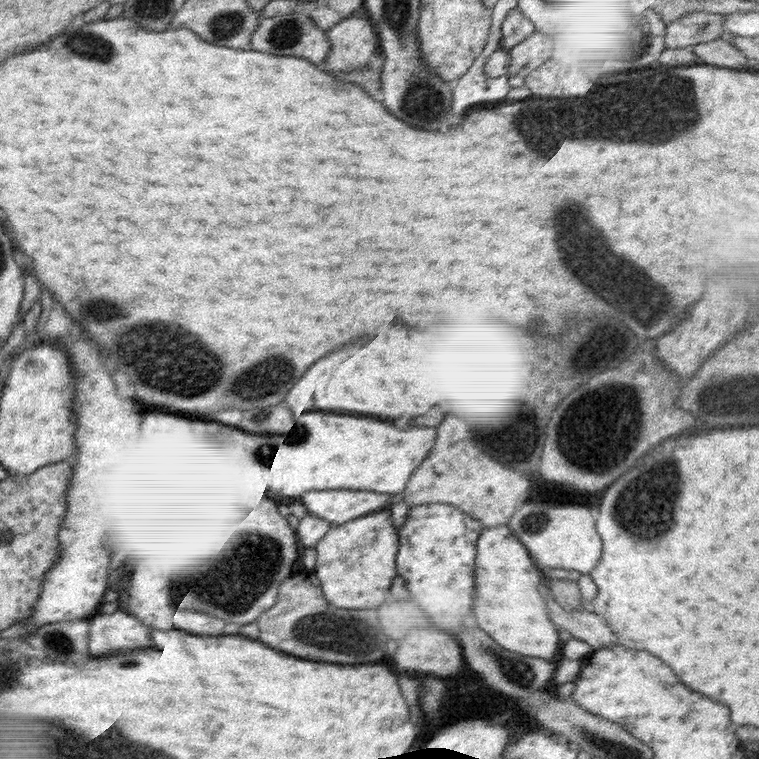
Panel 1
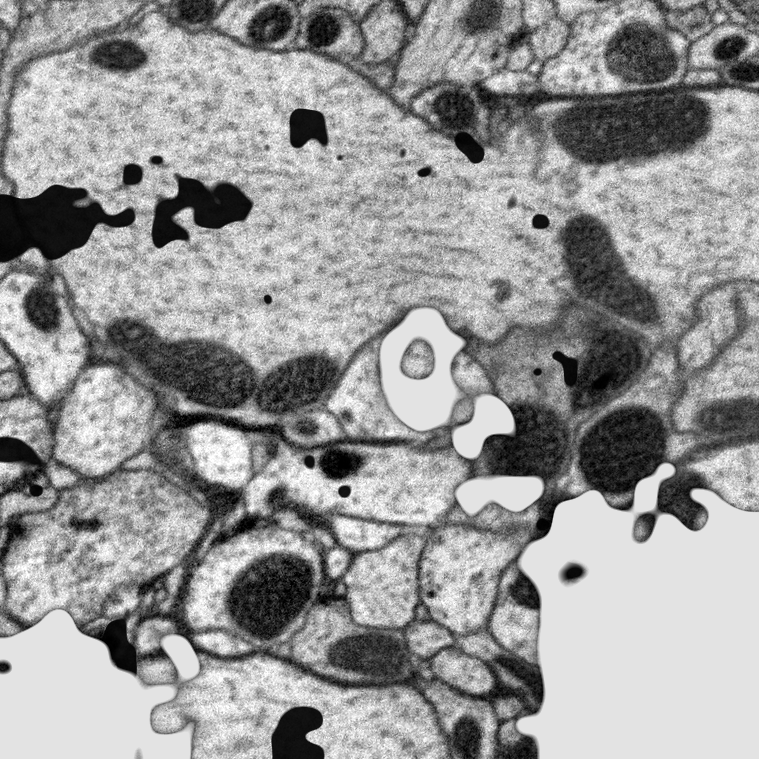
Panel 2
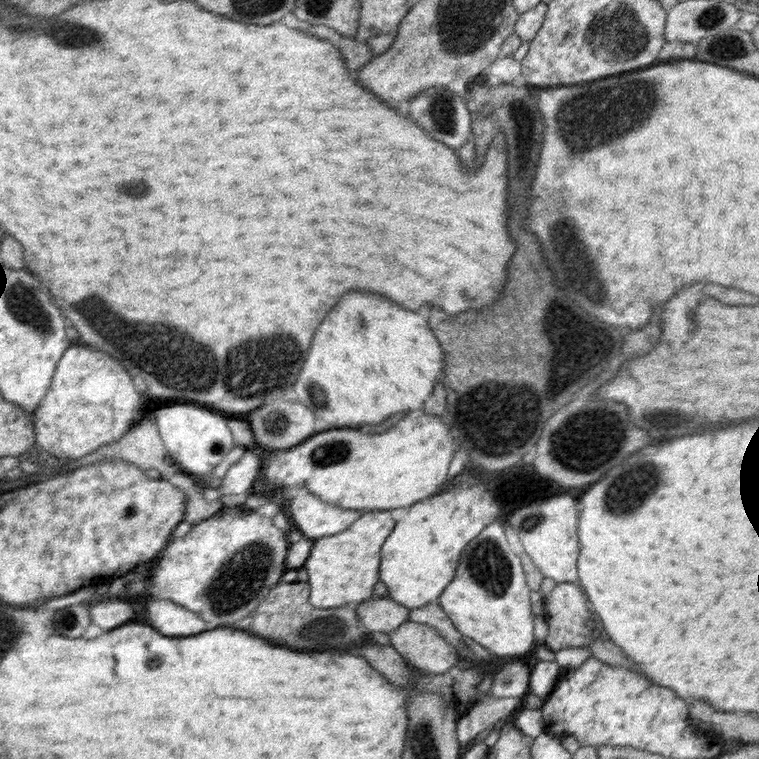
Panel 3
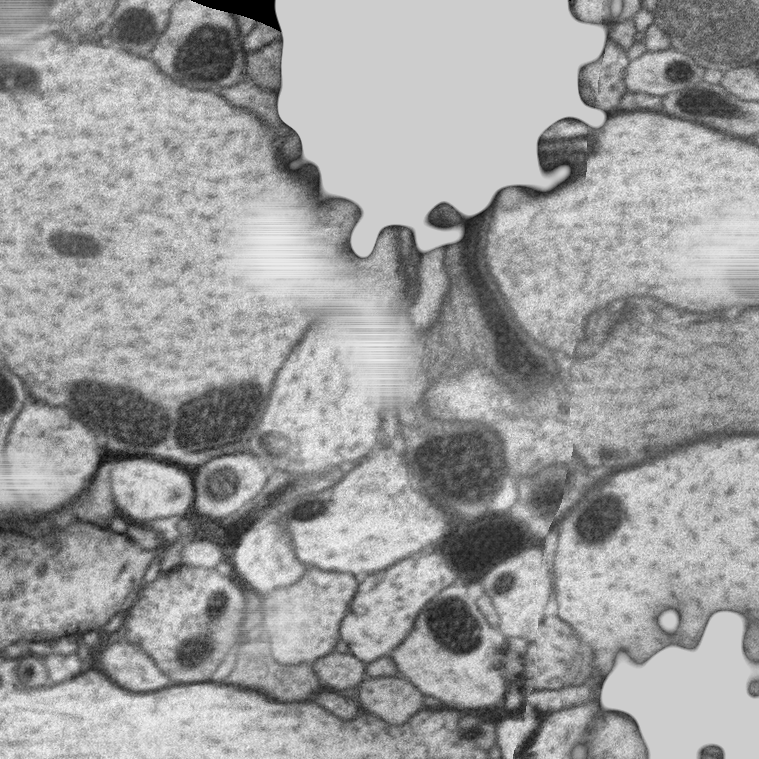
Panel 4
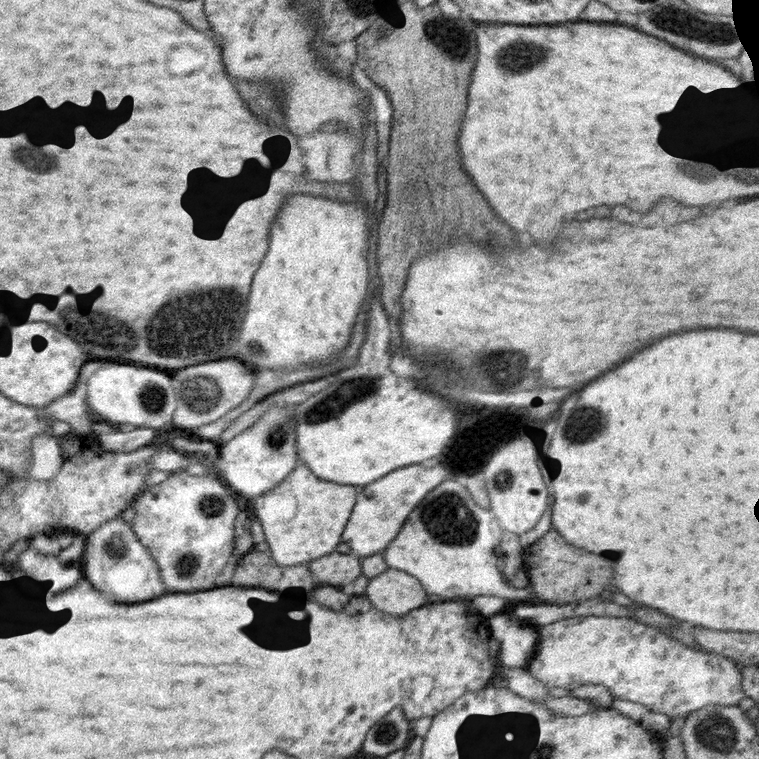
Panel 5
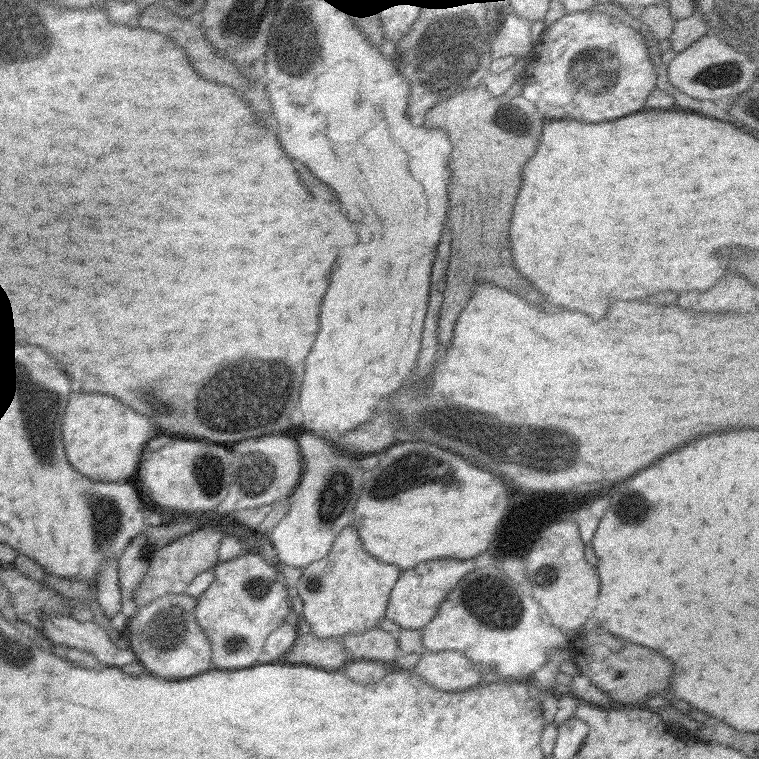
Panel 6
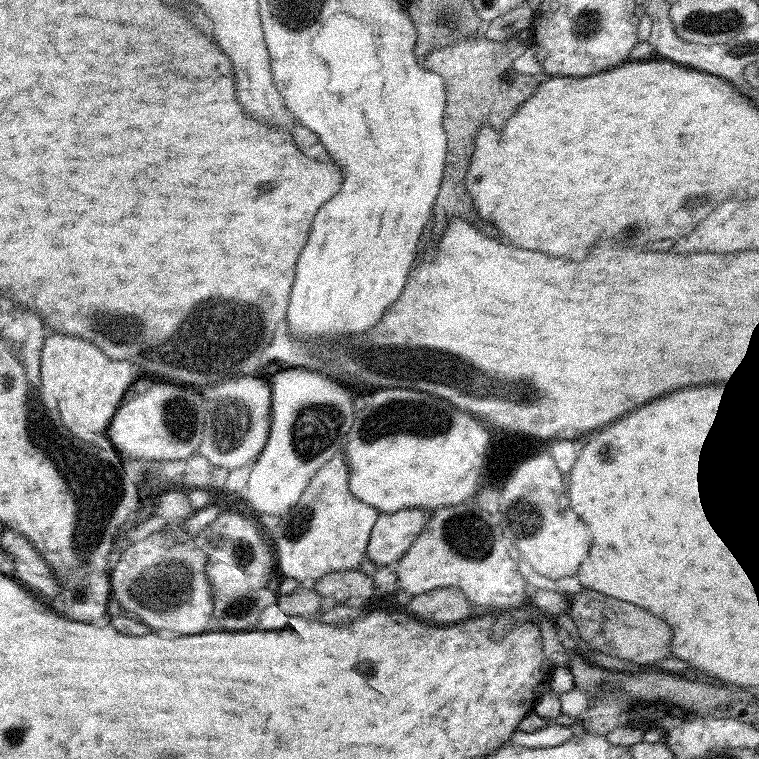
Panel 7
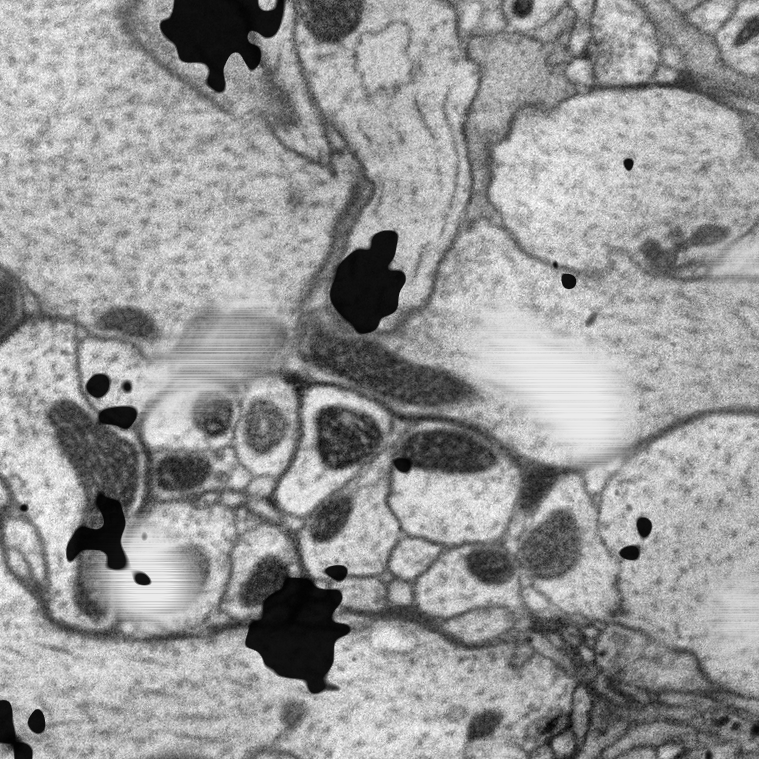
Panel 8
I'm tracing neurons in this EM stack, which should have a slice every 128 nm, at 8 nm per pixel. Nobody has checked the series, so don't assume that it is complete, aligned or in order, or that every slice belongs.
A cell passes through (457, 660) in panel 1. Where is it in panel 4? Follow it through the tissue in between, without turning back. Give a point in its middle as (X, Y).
(394, 700)

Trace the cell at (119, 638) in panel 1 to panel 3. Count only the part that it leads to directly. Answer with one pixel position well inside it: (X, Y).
(110, 615)

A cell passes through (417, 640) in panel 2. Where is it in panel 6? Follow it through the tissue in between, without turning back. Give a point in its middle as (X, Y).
(378, 645)

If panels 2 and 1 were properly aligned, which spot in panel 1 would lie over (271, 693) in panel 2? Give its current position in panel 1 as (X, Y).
(242, 665)

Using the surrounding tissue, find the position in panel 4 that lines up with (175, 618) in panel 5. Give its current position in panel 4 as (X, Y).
(171, 706)

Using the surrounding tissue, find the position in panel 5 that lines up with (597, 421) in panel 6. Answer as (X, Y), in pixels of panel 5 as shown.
(543, 337)

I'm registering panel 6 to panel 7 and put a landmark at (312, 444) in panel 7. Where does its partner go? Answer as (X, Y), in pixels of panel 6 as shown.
(333, 496)

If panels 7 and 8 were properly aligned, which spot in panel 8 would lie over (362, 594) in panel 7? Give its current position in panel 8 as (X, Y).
(383, 611)

